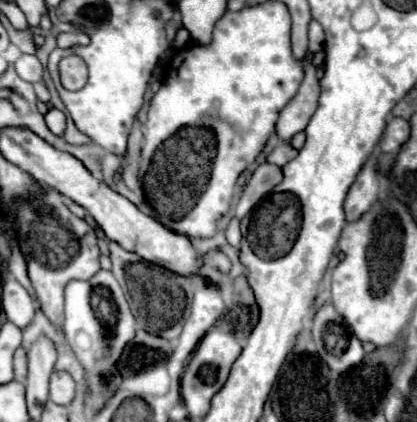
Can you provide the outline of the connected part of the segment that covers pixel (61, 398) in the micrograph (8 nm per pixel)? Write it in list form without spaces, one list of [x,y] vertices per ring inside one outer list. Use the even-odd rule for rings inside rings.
[[[56,371],[50,377],[50,399],[58,405],[68,405],[74,399],[76,383],[66,371]]]

